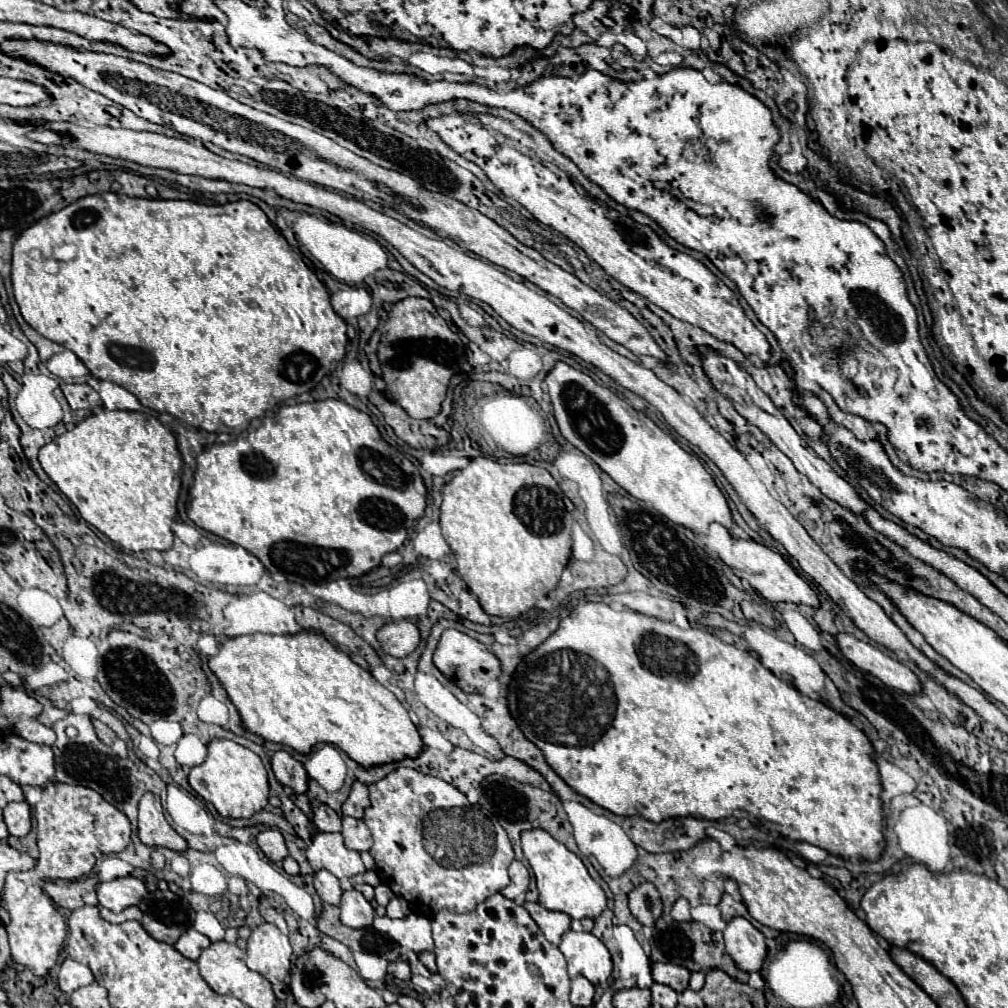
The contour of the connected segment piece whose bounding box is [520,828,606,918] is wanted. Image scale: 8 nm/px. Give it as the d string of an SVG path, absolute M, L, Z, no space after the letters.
M532 828L520 834L522 850L536 876L540 904L548 910L558 910L570 918L598 918L606 908L606 894L598 882L592 880L584 862L570 852L562 842L554 840L546 830Z

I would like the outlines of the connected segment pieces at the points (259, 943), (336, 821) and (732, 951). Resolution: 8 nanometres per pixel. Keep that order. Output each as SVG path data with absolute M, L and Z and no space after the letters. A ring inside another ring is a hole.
M274 924L256 926L248 938L246 966L272 984L284 982L292 966L292 946L288 936Z
M320 804L314 812L312 822L316 824L316 828L320 832L340 832L342 824L340 824L340 816L328 806L328 804Z
M736 916L724 930L726 952L746 972L758 972L766 956L764 934L756 930L746 918Z

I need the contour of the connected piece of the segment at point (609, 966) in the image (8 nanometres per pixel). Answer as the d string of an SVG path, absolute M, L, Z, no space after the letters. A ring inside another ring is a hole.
M568 930L562 936L560 952L568 962L570 976L586 976L592 984L606 983L613 971L613 961L608 948L590 932Z

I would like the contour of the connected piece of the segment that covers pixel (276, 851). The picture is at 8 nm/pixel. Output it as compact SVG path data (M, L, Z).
M268 828L264 832L258 834L256 838L260 850L272 860L272 862L282 862L286 856L288 856L288 848L286 848L286 842L284 842L284 836L280 830L276 828Z

